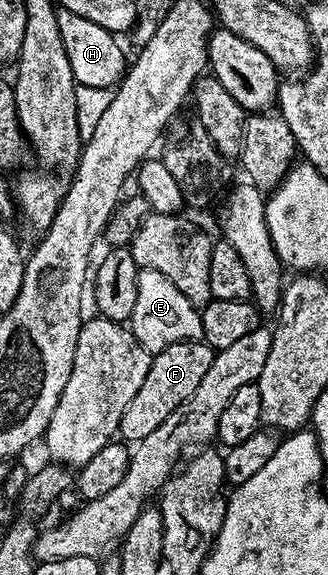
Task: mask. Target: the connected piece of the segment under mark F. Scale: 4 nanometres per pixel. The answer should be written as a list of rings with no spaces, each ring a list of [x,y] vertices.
[[[198,340],[178,342],[174,346],[166,346],[166,350],[155,353],[150,362],[150,370],[146,370],[146,379],[138,389],[138,394],[130,398],[130,406],[126,406],[126,414],[122,414],[119,435],[128,442],[138,442],[146,438],[146,434],[158,430],[194,390],[198,390],[198,382],[210,370],[210,362],[214,349],[208,343]]]

